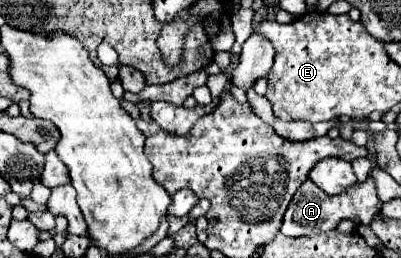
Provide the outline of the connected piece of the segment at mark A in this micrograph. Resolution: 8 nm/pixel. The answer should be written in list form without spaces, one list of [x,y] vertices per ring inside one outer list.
[[[367,177],[365,183],[361,185],[351,185],[345,193],[341,195],[325,195],[313,181],[305,181],[297,193],[293,195],[285,217],[283,217],[283,225],[281,225],[281,233],[289,235],[289,237],[301,237],[301,235],[313,235],[313,233],[323,233],[323,231],[331,231],[339,225],[341,219],[355,219],[357,223],[369,225],[373,215],[377,215],[381,211],[381,201],[377,197],[375,191],[375,183],[373,177]]]

